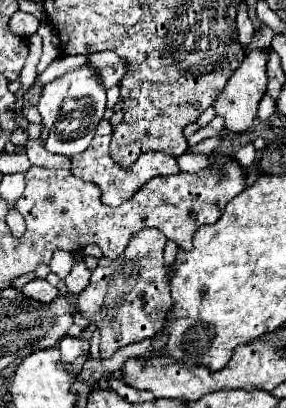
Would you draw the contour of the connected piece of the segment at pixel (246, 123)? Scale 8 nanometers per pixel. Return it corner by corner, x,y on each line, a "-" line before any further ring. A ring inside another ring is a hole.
252,50
250,54
246,54
240,68
230,76
226,90
222,90
222,94
214,102
216,116
224,118
224,128
228,132
244,132
252,126
252,122
256,118
258,102
266,92
266,82
268,82
268,78
266,78
266,54
262,50

